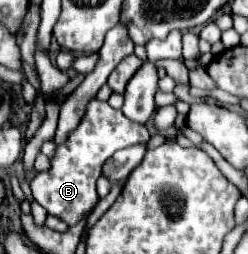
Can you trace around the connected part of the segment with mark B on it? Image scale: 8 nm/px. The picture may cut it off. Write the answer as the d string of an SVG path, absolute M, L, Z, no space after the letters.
M93 97L83 115L83 123L77 125L71 135L57 145L55 155L49 159L51 169L37 173L37 177L31 181L31 193L33 199L47 209L49 215L61 217L65 223L75 225L85 211L93 209L97 205L97 189L95 183L101 175L103 163L119 149L131 147L135 143L147 143L149 131L145 125L139 125L123 115L121 109L113 109L109 103L99 101Z

